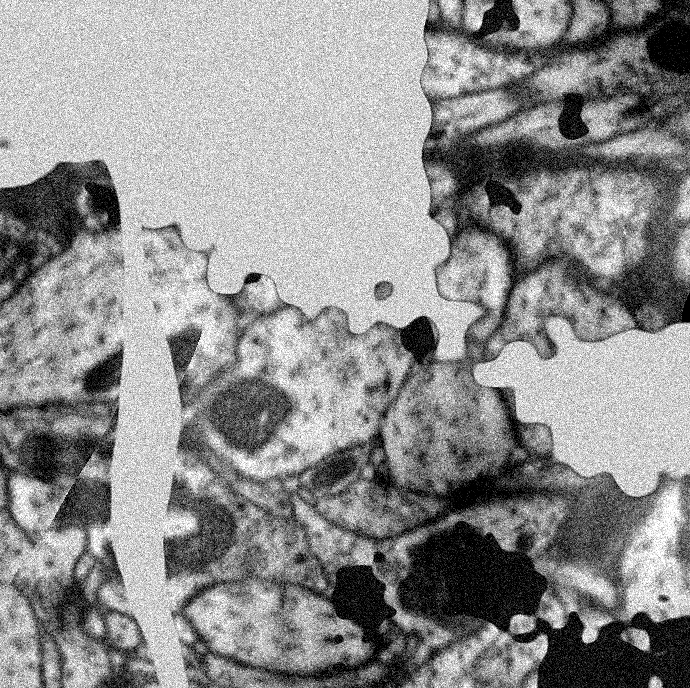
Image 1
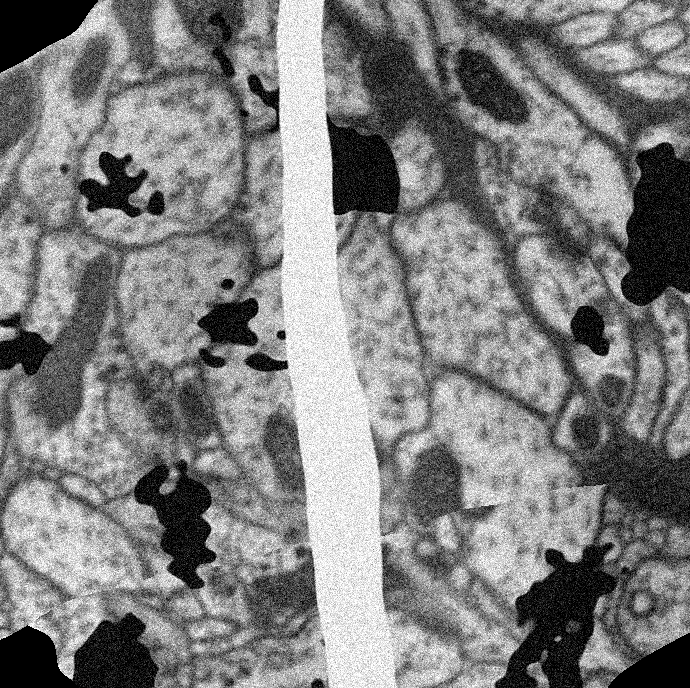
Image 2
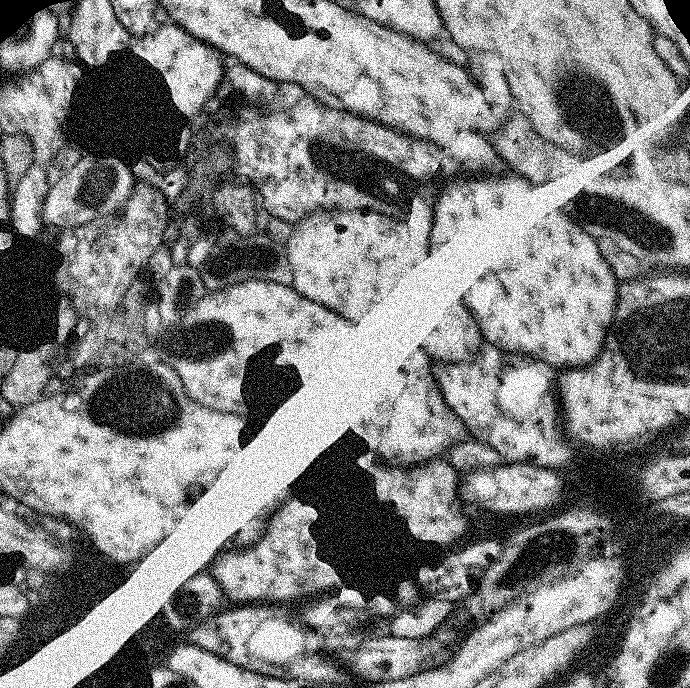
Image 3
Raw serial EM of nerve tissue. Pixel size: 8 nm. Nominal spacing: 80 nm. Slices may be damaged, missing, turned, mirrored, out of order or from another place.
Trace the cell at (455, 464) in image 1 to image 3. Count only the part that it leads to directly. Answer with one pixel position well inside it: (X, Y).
(358, 264)

